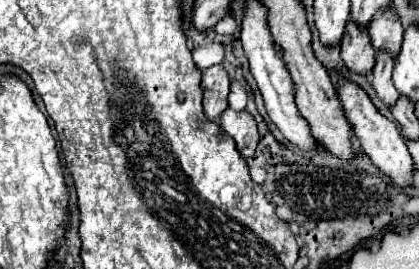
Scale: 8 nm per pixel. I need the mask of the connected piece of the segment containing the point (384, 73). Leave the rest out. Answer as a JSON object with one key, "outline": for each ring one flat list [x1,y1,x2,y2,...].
{"outline":[[384,50,376,52,372,84,386,106,394,104,394,100,398,100,398,96,400,96,400,92,394,88,394,82,392,82,392,66,394,66,394,60,392,60,390,52,384,52]]}

